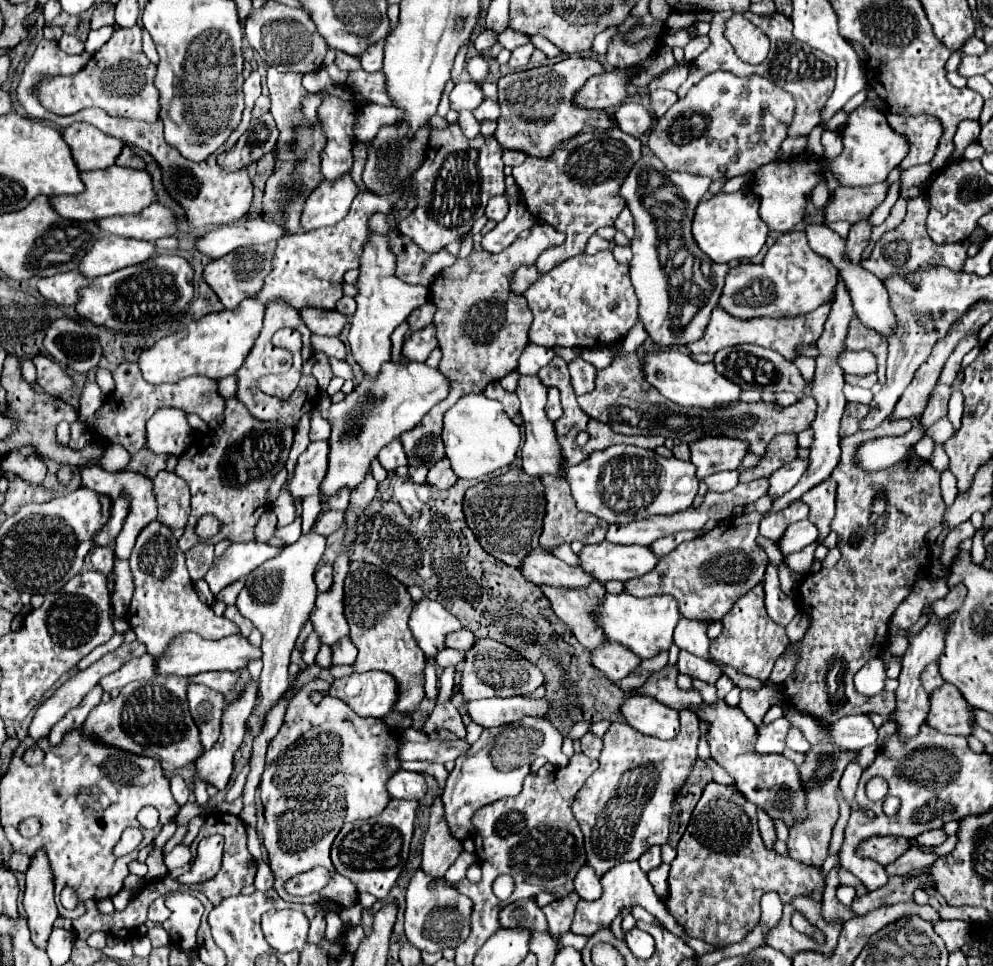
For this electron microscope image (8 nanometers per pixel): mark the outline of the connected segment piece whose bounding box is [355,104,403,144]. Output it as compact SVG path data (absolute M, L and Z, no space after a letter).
M369 104L367 108L361 108L357 114L359 120L359 128L355 132L355 138L369 144L377 130L385 124L393 124L403 112L393 106L379 106L379 104Z

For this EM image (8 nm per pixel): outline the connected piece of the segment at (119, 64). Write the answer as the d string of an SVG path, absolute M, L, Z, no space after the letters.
M115 28L111 40L93 54L87 66L73 76L45 78L39 86L41 104L55 114L73 114L83 108L97 106L109 116L155 122L159 118L159 92L155 88L157 66L151 64L141 50L141 28Z

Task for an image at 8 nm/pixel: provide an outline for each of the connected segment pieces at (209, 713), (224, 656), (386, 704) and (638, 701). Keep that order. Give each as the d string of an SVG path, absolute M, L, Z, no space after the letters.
M189 684L187 700L191 708L191 716L201 730L203 748L209 750L221 732L221 712L225 710L225 698L203 684Z
M193 632L177 636L165 654L157 660L159 674L177 674L177 676L195 676L211 670L243 670L251 660L261 658L261 648L255 648L245 636L227 636L221 640L205 640Z
M363 672L339 678L331 684L331 696L345 700L355 714L383 718L397 702L397 680L387 672Z
M629 696L621 704L621 714L637 732L647 736L669 740L679 732L677 710L649 696Z

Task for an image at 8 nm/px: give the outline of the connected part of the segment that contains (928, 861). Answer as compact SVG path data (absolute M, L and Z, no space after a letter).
M909 848L909 852L905 852L897 862L889 864L885 870L889 876L895 876L895 874L907 874L911 870L917 870L917 868L929 868L931 864L935 864L935 860L939 860L943 854L935 854L935 852L921 852L919 848Z

